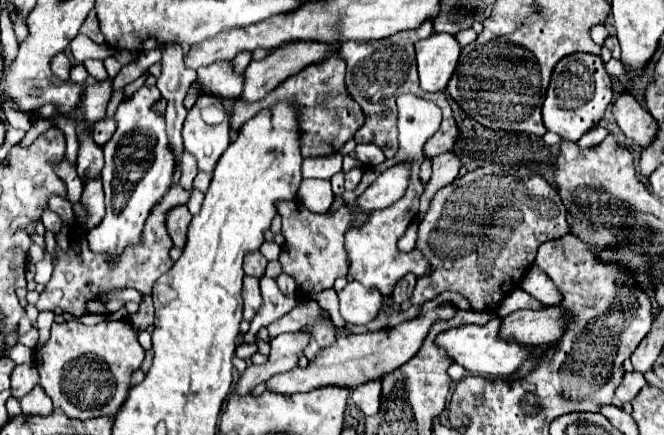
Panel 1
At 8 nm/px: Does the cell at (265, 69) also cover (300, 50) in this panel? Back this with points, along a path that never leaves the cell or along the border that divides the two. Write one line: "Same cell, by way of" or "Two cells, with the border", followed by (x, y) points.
Same cell, by way of (282, 53)

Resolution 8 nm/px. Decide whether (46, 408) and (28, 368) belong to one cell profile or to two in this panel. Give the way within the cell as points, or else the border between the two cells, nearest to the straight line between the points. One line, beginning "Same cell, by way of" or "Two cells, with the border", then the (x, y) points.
Two cells, with the border (20, 401), (20, 398), (26, 397), (26, 394), (29, 394), (39, 383)

